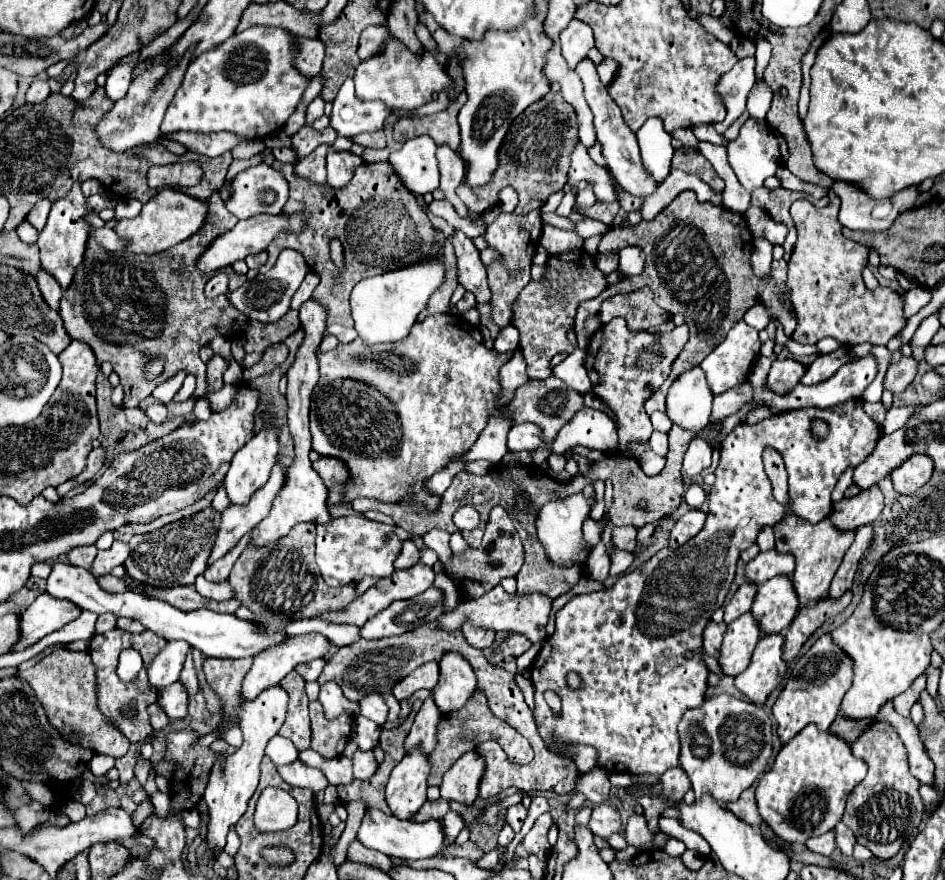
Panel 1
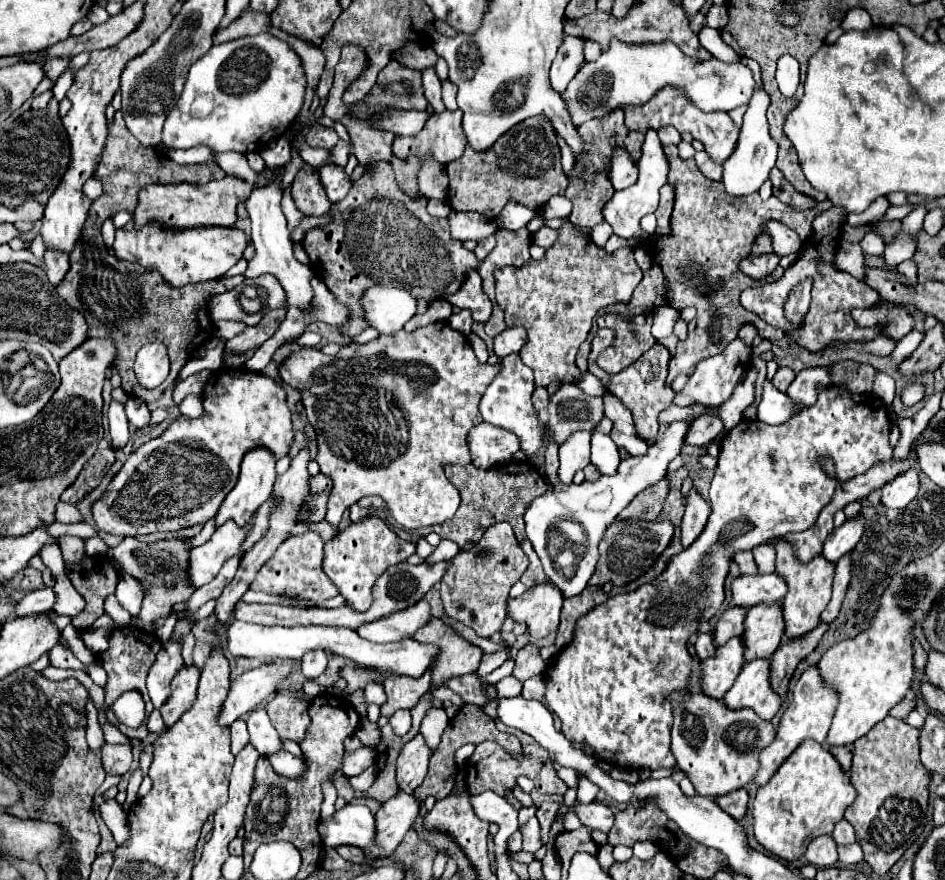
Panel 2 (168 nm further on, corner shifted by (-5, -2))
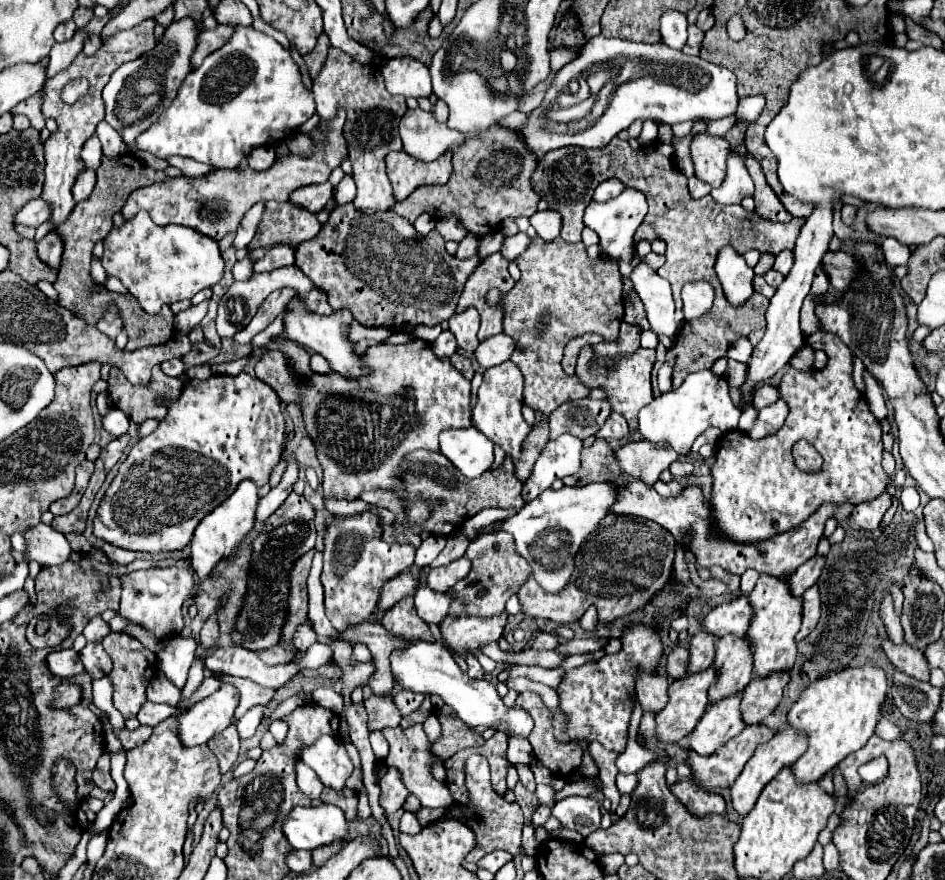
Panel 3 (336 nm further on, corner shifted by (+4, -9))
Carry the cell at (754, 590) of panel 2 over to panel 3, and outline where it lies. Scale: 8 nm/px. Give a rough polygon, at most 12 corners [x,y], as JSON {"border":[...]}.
{"border":[[746,596],[730,598],[704,618],[712,636],[744,636],[752,618]]}

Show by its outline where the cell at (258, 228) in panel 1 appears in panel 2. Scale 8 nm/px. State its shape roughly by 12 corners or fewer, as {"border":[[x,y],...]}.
{"border":[[237,227],[117,229],[119,259],[173,287],[223,277],[249,239]]}

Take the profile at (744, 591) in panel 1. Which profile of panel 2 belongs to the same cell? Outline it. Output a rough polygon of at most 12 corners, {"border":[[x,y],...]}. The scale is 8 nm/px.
{"border":[[729,607],[715,625],[715,645],[743,633],[743,607]]}

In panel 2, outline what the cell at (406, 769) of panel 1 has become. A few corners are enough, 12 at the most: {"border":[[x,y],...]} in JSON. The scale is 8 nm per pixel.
{"border":[[397,791],[375,813],[367,859],[387,857],[419,817],[423,801]]}

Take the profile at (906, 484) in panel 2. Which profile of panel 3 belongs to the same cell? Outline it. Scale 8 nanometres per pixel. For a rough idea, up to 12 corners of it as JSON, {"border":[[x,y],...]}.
{"border":[[888,492],[854,506],[852,530],[876,530],[892,506]]}

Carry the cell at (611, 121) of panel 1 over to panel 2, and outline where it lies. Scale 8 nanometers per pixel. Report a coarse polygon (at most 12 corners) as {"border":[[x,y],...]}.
{"border":[[623,151],[611,161],[611,183],[627,189],[637,181],[639,167]]}

